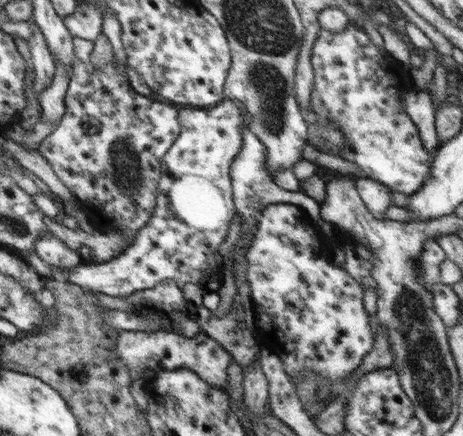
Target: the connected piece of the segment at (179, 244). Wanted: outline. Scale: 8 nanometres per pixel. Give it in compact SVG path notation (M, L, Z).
M228 98L214 106L180 106L177 118L181 125L180 134L162 158L159 194L150 222L137 231L133 243L118 257L91 265L79 264L78 267L50 265L50 278L62 279L87 290L121 298L140 290L150 290L164 280L175 281L180 288L185 283L194 283L208 292L216 292L221 287L222 256L218 247L226 239L228 226L235 214L233 187L229 176L230 164L237 153L242 151L242 130L248 128L247 116L236 101Z

